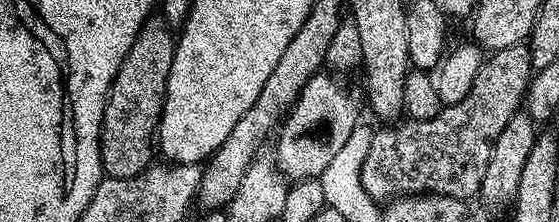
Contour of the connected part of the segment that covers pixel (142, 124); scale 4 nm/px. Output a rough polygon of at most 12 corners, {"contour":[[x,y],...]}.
{"contour":[[151,17],[102,118],[102,170],[134,179],[156,155],[175,32]]}

